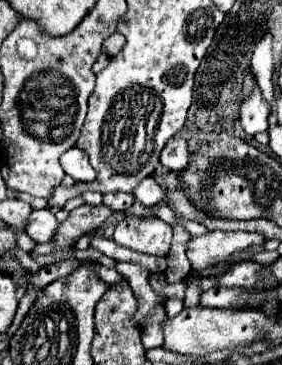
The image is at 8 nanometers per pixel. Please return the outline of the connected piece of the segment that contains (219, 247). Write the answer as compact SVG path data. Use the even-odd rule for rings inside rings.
M209 231L203 237L191 237L191 241L187 243L187 257L191 261L193 271L203 271L235 251L247 249L251 245L261 245L261 243L265 243L263 233Z

